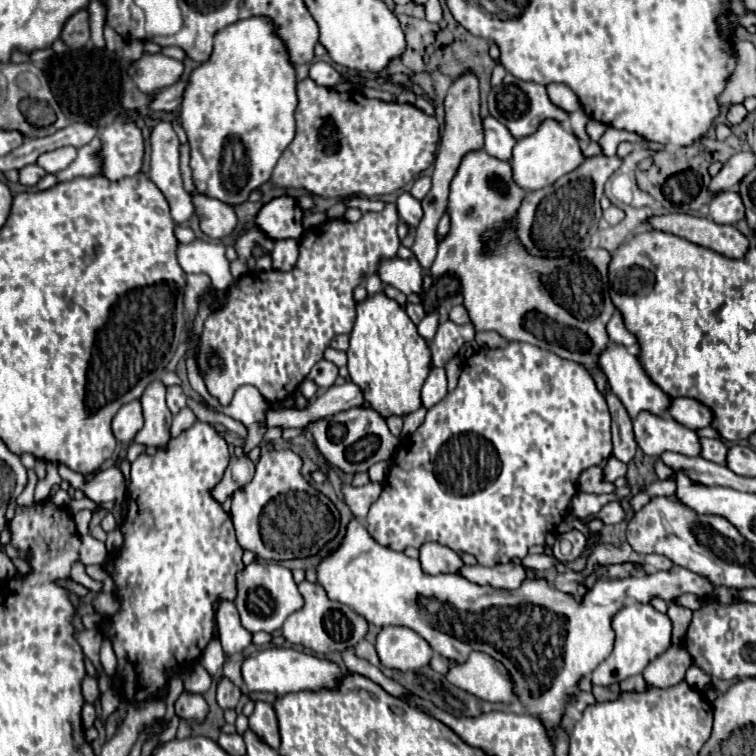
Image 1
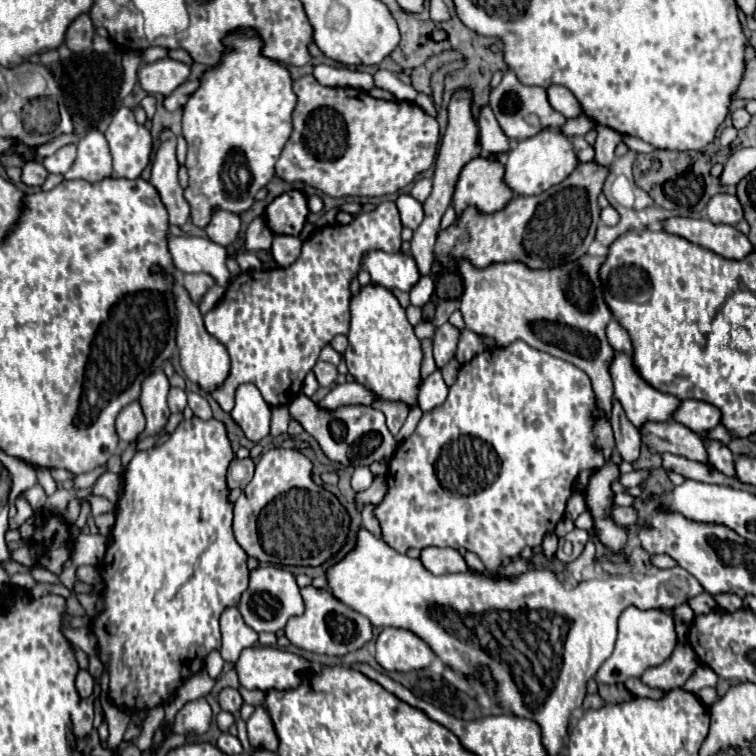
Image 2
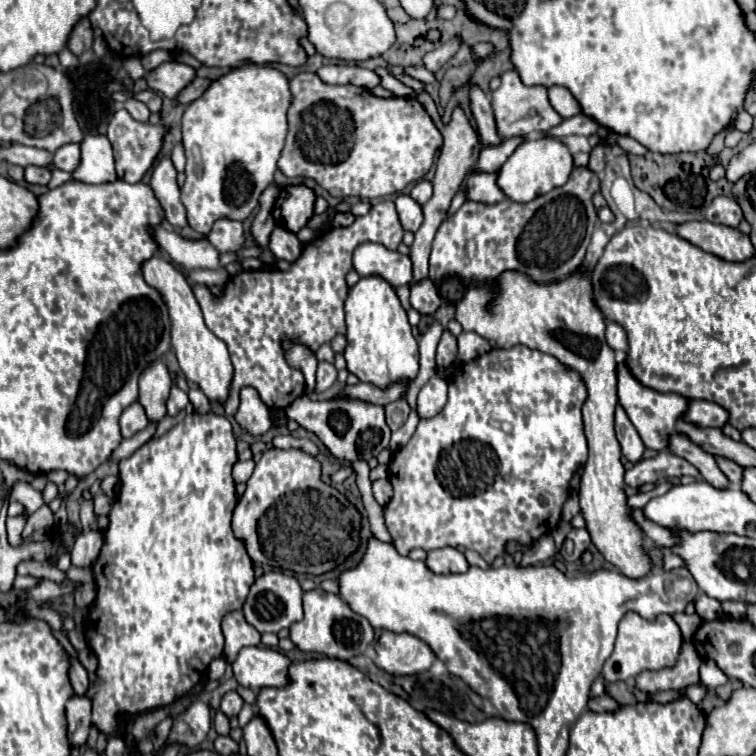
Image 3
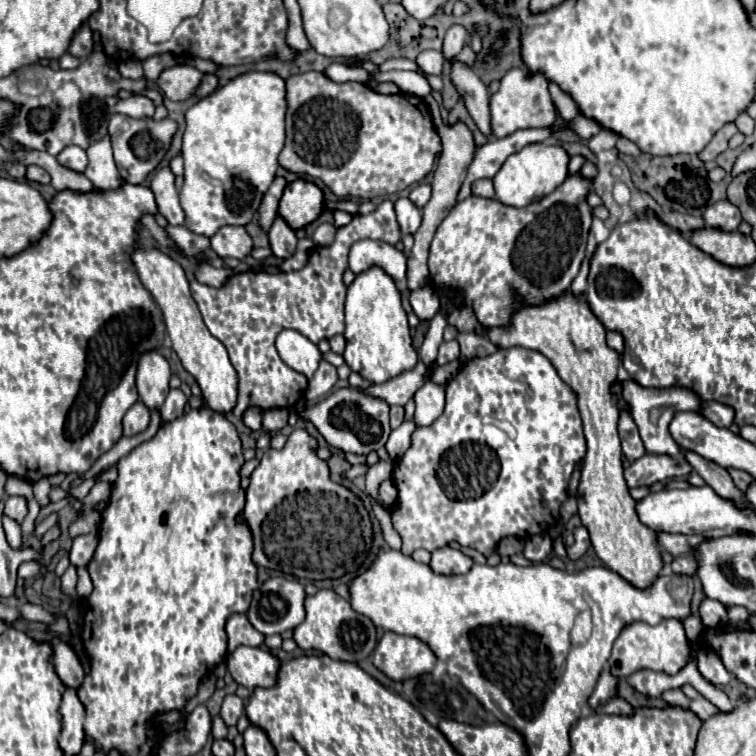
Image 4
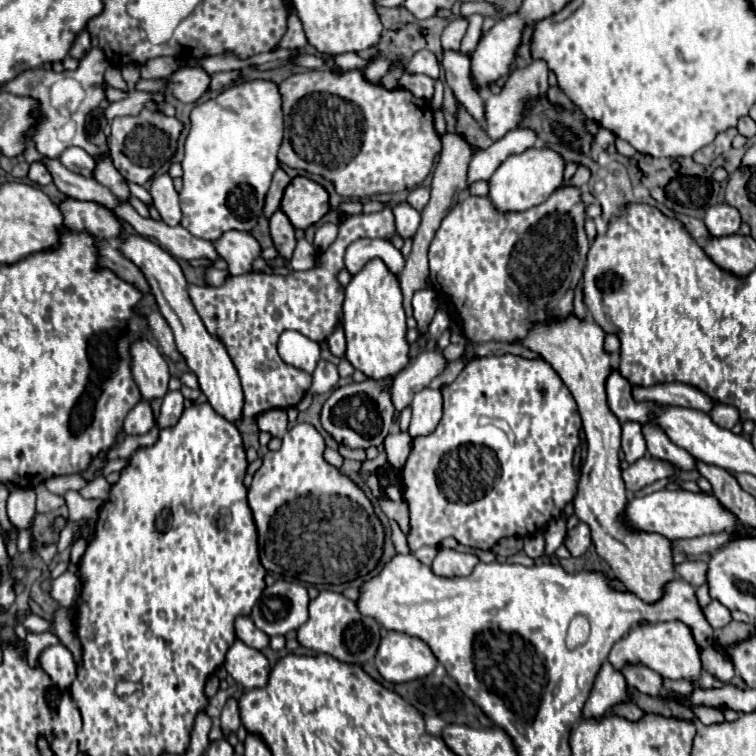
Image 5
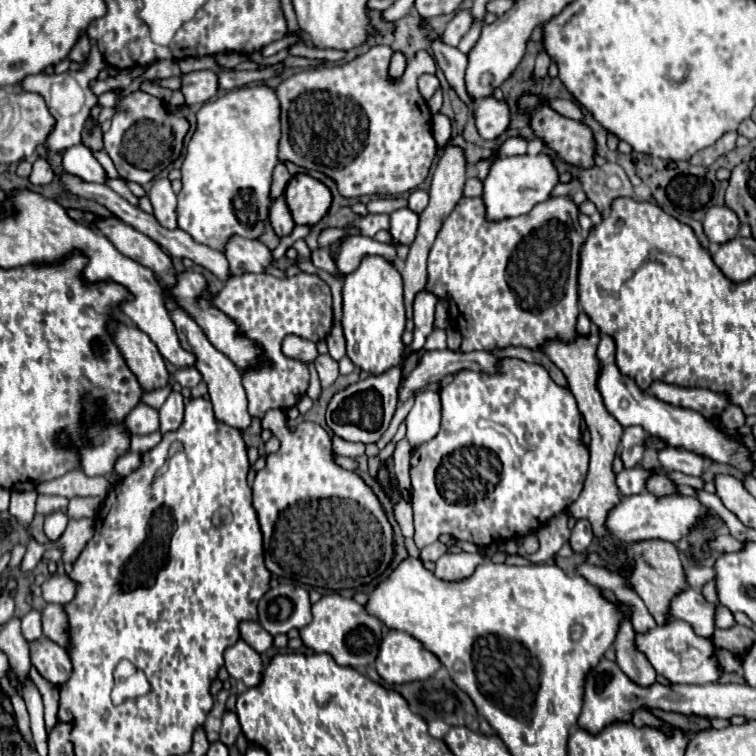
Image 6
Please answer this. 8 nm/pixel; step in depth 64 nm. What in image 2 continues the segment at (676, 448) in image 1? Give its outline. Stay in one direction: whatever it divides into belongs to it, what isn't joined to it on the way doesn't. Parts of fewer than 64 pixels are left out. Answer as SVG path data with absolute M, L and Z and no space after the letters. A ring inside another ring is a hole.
M674 420L664 422L664 424L654 424L654 422L644 424L642 442L652 452L680 454L688 460L710 464L704 442L700 440L700 436L696 432L692 432L690 428L674 422Z

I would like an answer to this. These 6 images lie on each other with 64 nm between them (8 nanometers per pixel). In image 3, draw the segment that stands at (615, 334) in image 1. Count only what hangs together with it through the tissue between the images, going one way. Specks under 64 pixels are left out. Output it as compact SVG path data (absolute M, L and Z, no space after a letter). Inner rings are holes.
M612 322L606 324L606 340L608 340L610 348L614 348L616 352L626 352L628 350L626 332L618 324L612 324Z

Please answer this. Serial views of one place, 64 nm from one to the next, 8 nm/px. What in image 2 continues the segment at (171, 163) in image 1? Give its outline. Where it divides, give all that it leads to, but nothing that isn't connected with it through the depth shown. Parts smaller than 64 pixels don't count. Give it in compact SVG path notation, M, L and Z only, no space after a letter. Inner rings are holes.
M170 130L160 132L160 148L152 162L150 184L158 190L162 204L168 210L170 224L182 226L190 218L190 206L182 196L178 184L178 162L176 162L176 136Z

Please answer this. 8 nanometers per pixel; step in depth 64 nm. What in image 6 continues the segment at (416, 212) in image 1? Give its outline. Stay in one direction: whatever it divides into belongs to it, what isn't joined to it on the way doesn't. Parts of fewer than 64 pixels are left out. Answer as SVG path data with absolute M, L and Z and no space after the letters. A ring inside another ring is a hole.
M402 208L390 214L390 228L388 228L390 238L392 238L390 244L410 246L416 238L416 230L418 230L418 214L414 214L412 210Z

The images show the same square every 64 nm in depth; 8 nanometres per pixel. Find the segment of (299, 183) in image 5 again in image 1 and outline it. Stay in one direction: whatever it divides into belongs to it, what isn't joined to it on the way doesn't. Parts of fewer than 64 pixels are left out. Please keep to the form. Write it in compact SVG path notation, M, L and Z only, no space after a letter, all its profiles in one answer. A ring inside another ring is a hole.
M280 196L270 200L256 216L256 224L272 240L300 238L302 236L302 208L292 196Z

